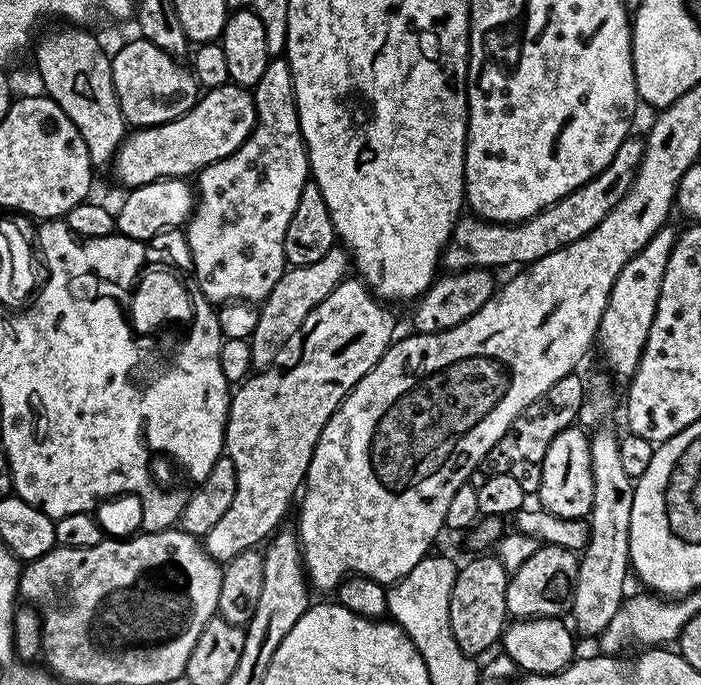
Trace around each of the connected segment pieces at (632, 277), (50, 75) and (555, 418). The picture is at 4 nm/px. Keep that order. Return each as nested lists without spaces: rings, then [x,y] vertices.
[[[672,226],[660,228],[658,234],[654,234],[654,238],[650,238],[650,242],[646,242],[646,246],[642,246],[642,250],[638,250],[638,254],[634,254],[626,266],[622,266],[610,290],[608,305],[602,314],[598,344],[604,347],[604,360],[609,368],[607,371],[613,377],[631,378],[636,372],[646,338],[650,334],[650,326],[654,322],[654,314],[658,310],[658,294],[662,290],[666,262],[670,262],[677,235],[677,229],[672,229]]]
[[[71,22],[52,28],[36,44],[36,72],[44,83],[43,91],[58,106],[62,106],[62,114],[78,126],[78,134],[82,134],[82,142],[86,142],[87,153],[95,169],[108,165],[115,159],[117,149],[126,135],[126,121],[114,90],[112,77],[112,56],[100,45],[100,40],[87,27],[77,26]]]
[[[573,374],[558,378],[558,382],[554,382],[554,386],[546,390],[546,394],[526,406],[526,416],[520,416],[520,422],[513,422],[508,427],[512,434],[506,440],[498,438],[498,442],[494,442],[494,446],[482,461],[483,467],[488,467],[489,473],[510,474],[510,478],[515,478],[526,494],[539,493],[546,450],[550,450],[550,442],[554,442],[554,438],[562,434],[562,430],[577,423],[585,387],[586,380],[583,375],[580,377],[579,374]]]

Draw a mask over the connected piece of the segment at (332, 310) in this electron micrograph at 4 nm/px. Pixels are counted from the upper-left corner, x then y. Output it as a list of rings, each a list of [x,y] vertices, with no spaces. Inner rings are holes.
[[[346,278],[334,291],[326,294],[326,298],[322,298],[322,302],[318,302],[310,314],[306,314],[306,322],[302,322],[302,326],[298,326],[298,330],[294,330],[287,340],[286,346],[278,350],[278,358],[274,358],[271,366],[249,375],[231,393],[224,431],[224,451],[234,462],[236,489],[234,502],[230,502],[226,514],[222,514],[222,518],[218,518],[218,522],[214,522],[214,526],[210,526],[202,538],[204,550],[209,556],[218,562],[233,560],[238,554],[263,545],[285,523],[284,515],[291,504],[293,507],[294,497],[301,491],[304,478],[308,475],[310,458],[326,422],[359,380],[379,362],[389,344],[393,343],[392,331],[396,324],[388,308],[391,307],[385,306],[372,295],[363,280]]]

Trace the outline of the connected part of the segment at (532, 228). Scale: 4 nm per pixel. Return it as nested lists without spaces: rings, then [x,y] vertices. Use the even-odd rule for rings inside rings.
[[[630,134],[624,139],[622,146],[618,146],[618,151],[614,158],[610,158],[610,166],[606,166],[606,170],[529,220],[505,226],[479,219],[472,214],[465,215],[457,220],[448,246],[442,253],[443,267],[448,272],[465,272],[468,268],[497,270],[503,264],[527,266],[538,258],[546,258],[546,254],[562,250],[562,246],[570,242],[578,242],[578,238],[593,232],[602,218],[606,218],[606,214],[610,214],[610,210],[614,210],[614,206],[618,206],[618,202],[626,198],[626,190],[630,190],[636,177],[636,167],[643,157],[644,140],[635,140],[635,135]]]

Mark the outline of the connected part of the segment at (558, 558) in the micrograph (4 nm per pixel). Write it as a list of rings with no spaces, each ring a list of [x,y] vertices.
[[[544,544],[527,558],[516,571],[508,577],[506,586],[506,606],[512,618],[531,618],[533,616],[563,617],[571,613],[574,602],[574,590],[578,582],[577,553],[559,548],[553,544]]]

